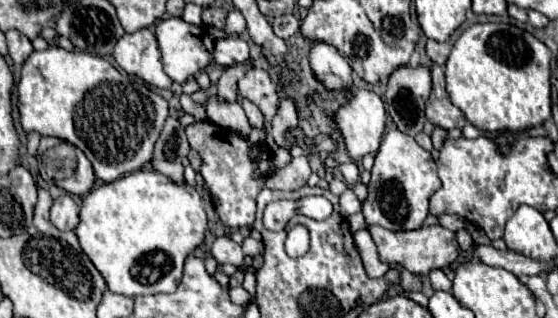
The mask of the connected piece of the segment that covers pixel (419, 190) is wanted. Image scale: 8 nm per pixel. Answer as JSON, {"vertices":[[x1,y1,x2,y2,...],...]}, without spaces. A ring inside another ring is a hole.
{"vertices":[[389,129,383,135,369,183,369,195,363,201,363,213,369,225,381,225,389,231,419,229,429,215,429,199,439,189,435,161,413,137]]}

